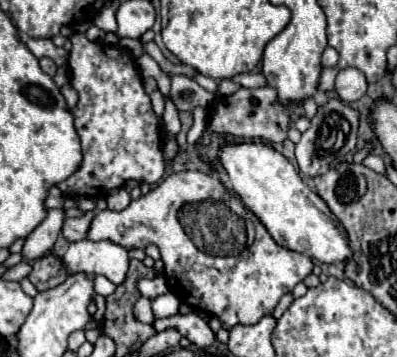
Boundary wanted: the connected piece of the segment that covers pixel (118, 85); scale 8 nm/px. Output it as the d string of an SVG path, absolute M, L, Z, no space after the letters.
M75 33L71 43L71 85L79 95L79 103L71 113L81 139L83 161L79 169L57 183L57 187L67 197L85 195L105 199L109 191L123 187L127 181L155 185L165 173L159 117L153 113L151 99L143 89L133 57L123 47L91 41L85 33Z

